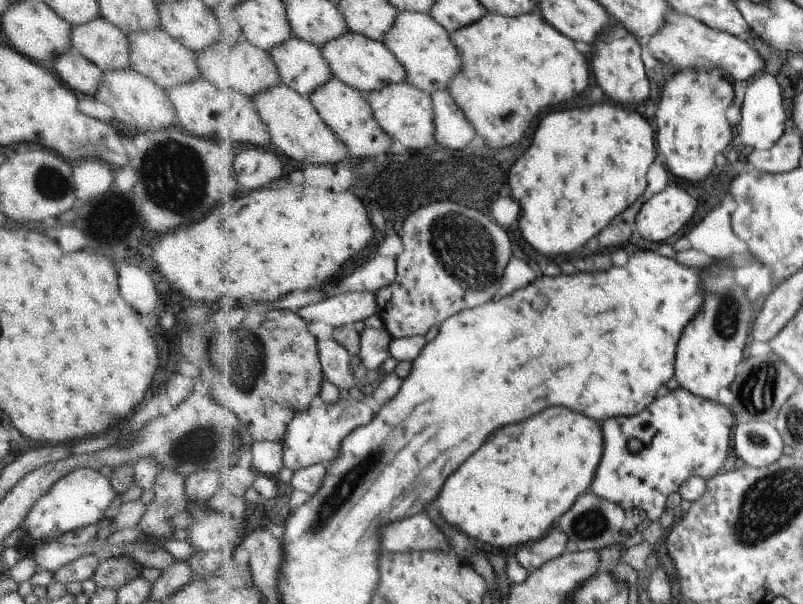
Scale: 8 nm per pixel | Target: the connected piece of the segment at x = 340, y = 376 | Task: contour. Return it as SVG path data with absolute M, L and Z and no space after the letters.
M335 338L319 341L322 364L325 376L340 388L354 388L356 376L354 376L353 354L341 342Z

